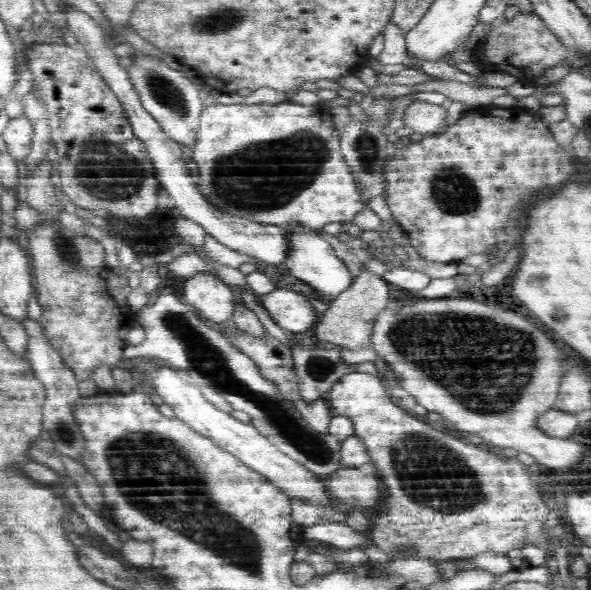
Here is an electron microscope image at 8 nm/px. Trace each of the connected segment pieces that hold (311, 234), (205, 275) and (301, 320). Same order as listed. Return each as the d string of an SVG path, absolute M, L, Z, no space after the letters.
M288 222L284 227L286 254L283 264L296 275L298 279L315 286L321 294L340 294L353 282L347 267L337 258L332 245L324 238L324 233L301 222Z
M196 270L184 277L185 279L182 282L184 298L193 305L193 308L201 316L216 323L229 320L231 317L230 314L232 314L232 308L234 308L234 302L238 299L236 291L231 286L228 286L222 281L220 276L212 276L210 272L197 272Z
M277 287L263 296L263 307L282 329L304 332L318 321L314 306L301 292Z

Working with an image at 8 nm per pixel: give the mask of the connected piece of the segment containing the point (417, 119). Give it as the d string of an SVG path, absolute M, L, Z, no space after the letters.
M416 101L405 113L404 121L422 135L437 134L446 126L447 104Z

